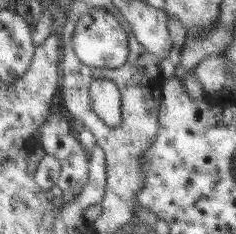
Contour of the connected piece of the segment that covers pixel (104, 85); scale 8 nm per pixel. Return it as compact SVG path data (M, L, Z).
M99 79L91 83L89 99L93 111L111 127L119 127L122 122L120 110L121 93L115 82L110 79Z

